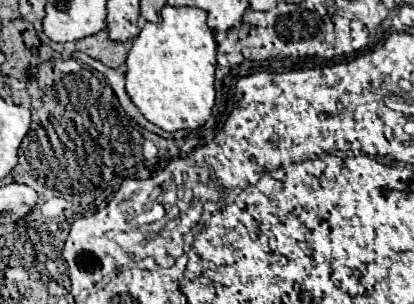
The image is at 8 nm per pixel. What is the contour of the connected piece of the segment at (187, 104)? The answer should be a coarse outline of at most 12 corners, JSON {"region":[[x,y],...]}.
{"region":[[165,6],[127,56],[127,94],[167,132],[215,104],[207,12]]}

